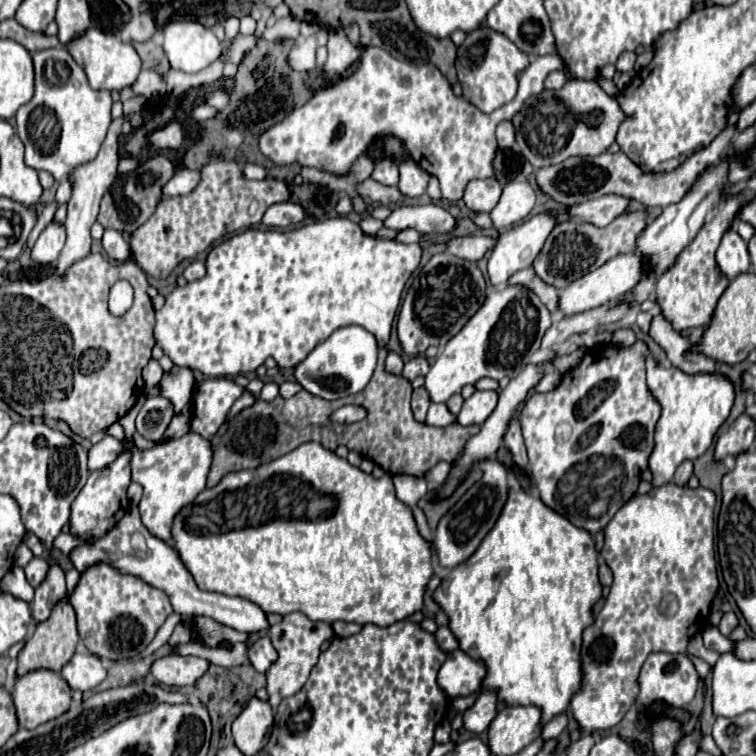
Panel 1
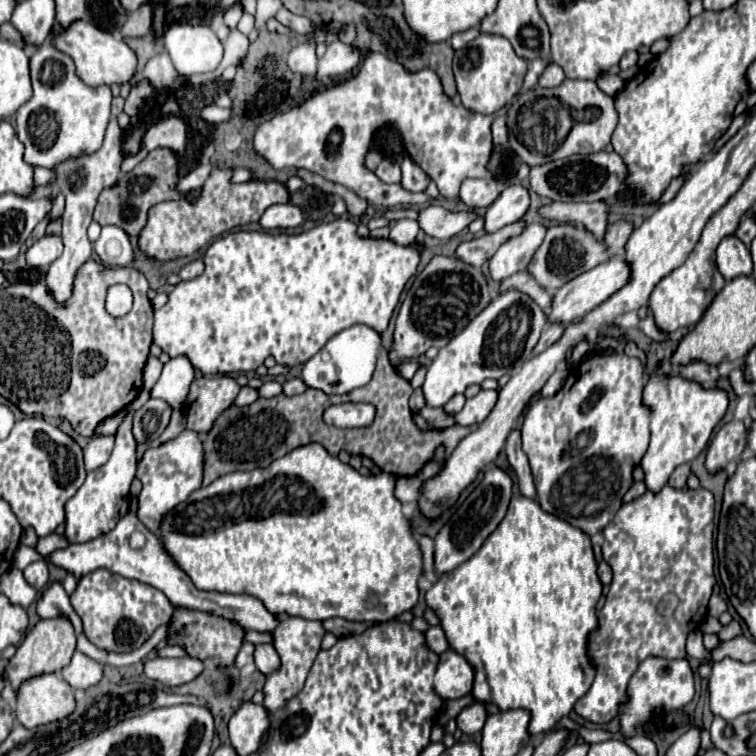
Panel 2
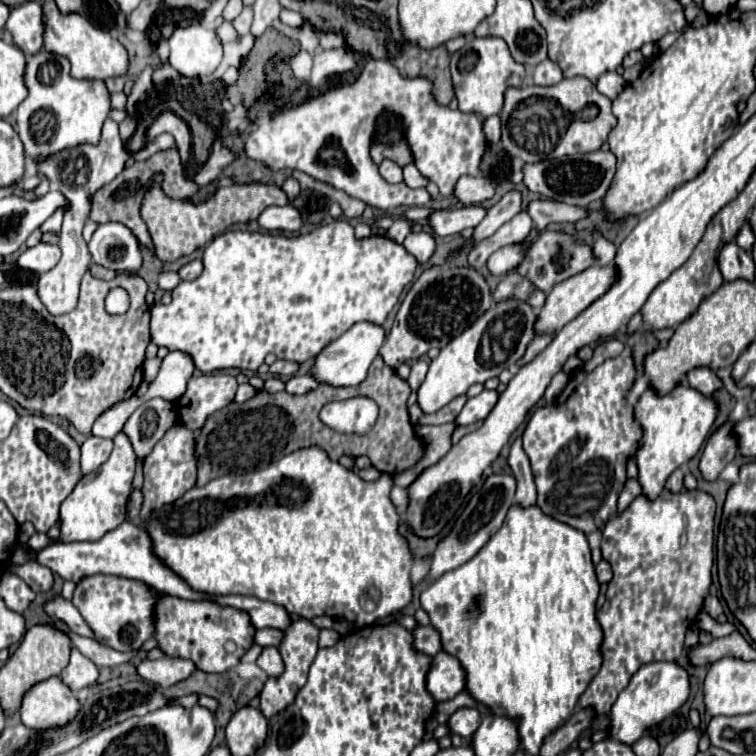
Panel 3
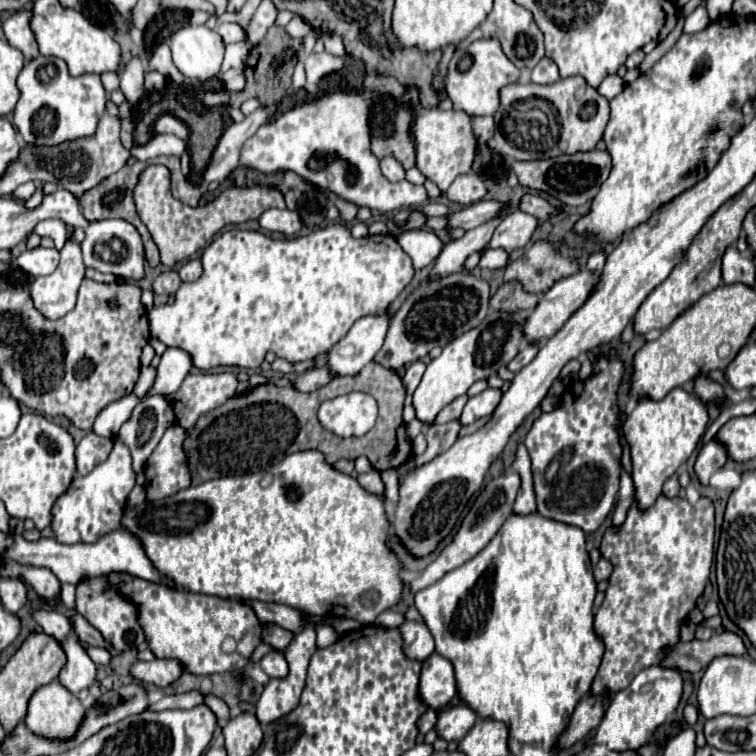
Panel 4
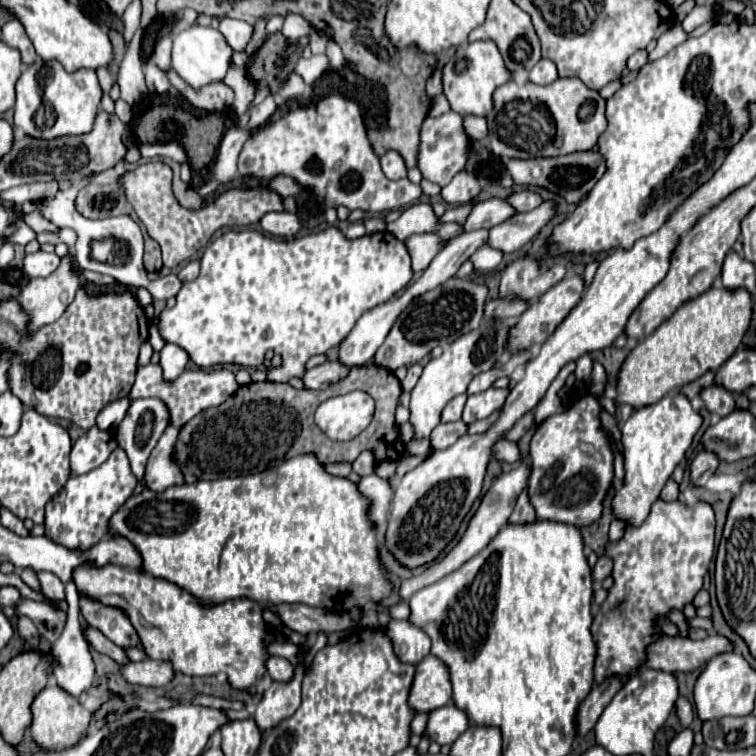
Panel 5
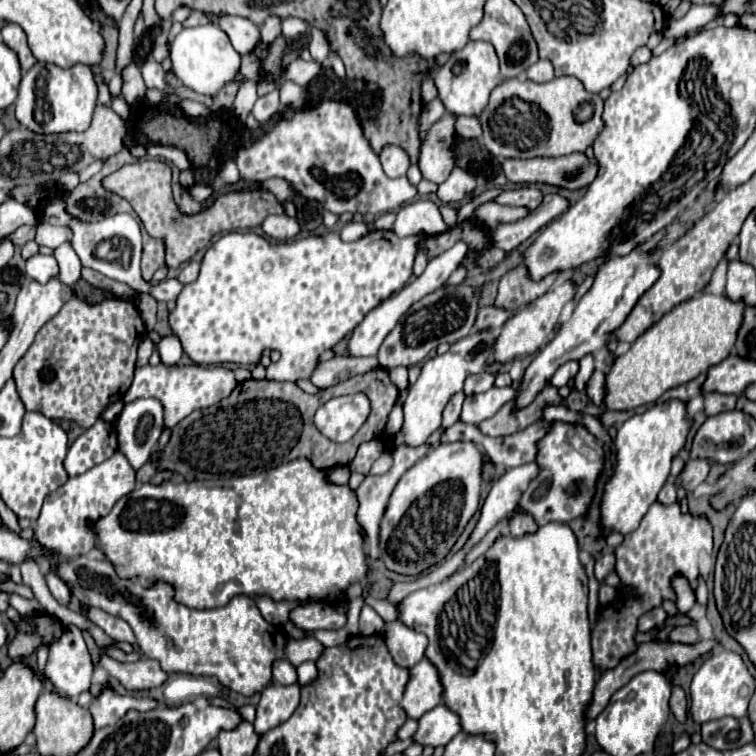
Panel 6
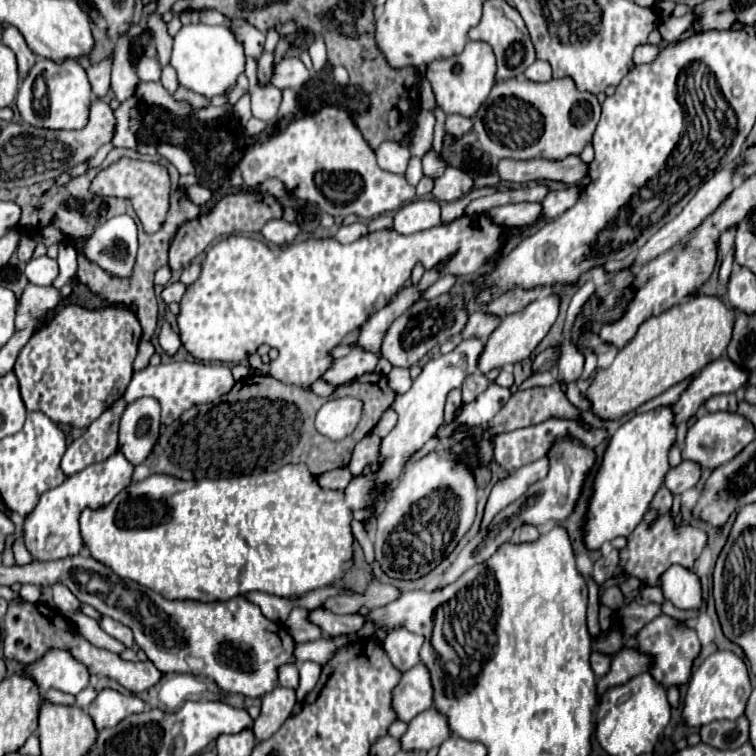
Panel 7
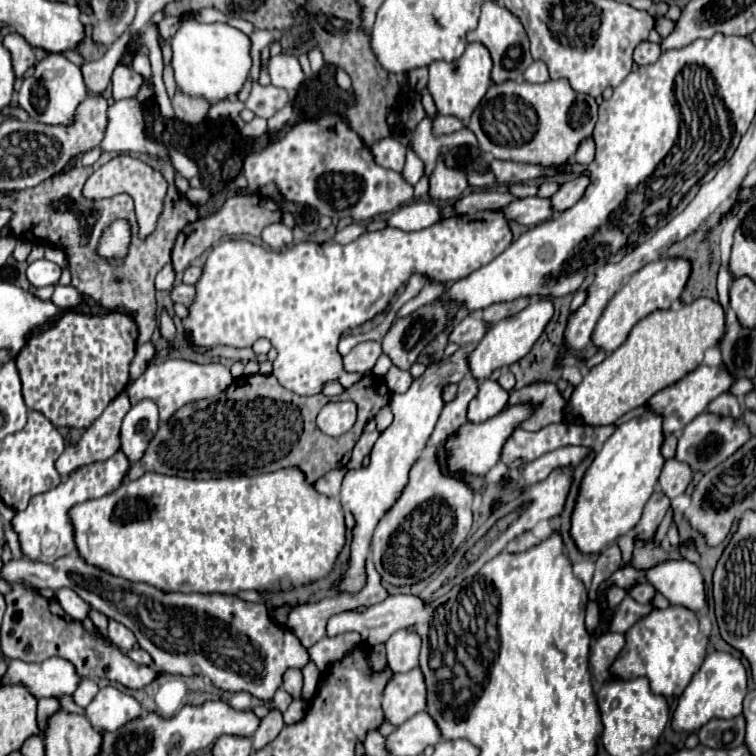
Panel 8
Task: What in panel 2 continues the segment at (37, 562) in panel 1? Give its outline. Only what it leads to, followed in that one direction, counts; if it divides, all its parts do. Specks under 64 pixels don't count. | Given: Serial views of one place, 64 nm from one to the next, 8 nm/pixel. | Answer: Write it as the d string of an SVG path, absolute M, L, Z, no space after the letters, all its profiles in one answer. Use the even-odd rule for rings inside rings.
M38 560L38 562L32 562L24 568L24 578L30 586L34 586L36 590L42 590L46 588L48 584L48 566L44 560Z

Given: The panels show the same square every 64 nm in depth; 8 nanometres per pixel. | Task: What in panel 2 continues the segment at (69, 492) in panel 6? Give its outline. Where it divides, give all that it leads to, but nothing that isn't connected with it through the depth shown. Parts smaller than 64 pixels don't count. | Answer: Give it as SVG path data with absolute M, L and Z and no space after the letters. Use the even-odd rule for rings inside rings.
M142 388L136 400L128 406L122 424L118 426L116 446L110 460L98 470L90 472L82 488L76 492L76 496L66 502L66 538L70 542L88 542L110 532L118 524L118 520L128 512L128 500L130 500L128 490L136 474L136 440L132 436L132 416L148 398L150 398L148 390Z

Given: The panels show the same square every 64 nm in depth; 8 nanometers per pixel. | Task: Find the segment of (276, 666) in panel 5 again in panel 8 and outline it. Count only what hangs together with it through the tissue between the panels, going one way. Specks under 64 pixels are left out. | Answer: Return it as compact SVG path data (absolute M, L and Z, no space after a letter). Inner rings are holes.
M290 668L288 672L284 672L282 688L286 692L290 692L294 698L298 698L300 696L300 690L302 690L302 672L298 668Z

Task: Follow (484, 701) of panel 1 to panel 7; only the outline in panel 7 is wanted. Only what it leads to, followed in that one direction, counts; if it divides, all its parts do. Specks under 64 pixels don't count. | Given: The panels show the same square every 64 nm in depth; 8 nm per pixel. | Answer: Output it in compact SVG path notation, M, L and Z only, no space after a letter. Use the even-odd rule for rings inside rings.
M430 708L424 710L408 724L408 730L400 738L400 742L404 750L420 752L420 750L430 750L434 746L440 746L450 736L452 730L448 728L448 716L440 716L436 708Z

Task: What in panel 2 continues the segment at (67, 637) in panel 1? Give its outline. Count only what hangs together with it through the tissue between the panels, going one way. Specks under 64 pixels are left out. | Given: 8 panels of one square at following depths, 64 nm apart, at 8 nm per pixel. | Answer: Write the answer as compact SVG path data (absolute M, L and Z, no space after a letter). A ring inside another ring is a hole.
M68 616L40 620L32 628L32 632L24 638L24 642L20 644L20 648L14 654L14 658L10 660L10 666L6 668L4 676L12 682L14 690L18 690L18 684L28 680L28 678L32 678L32 676L38 676L38 674L44 674L44 672L62 670L70 662L74 650L76 650L76 632L74 632L74 626L72 626Z

